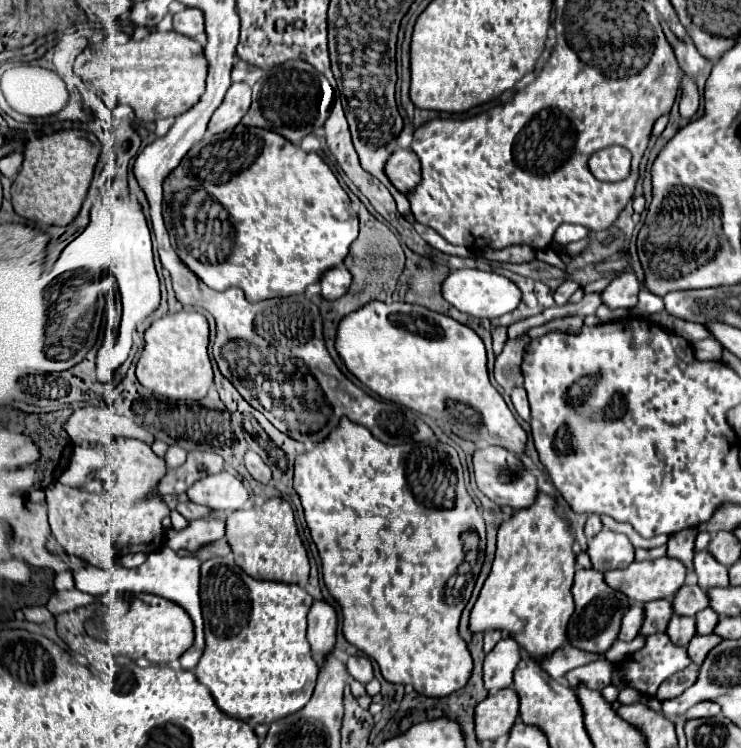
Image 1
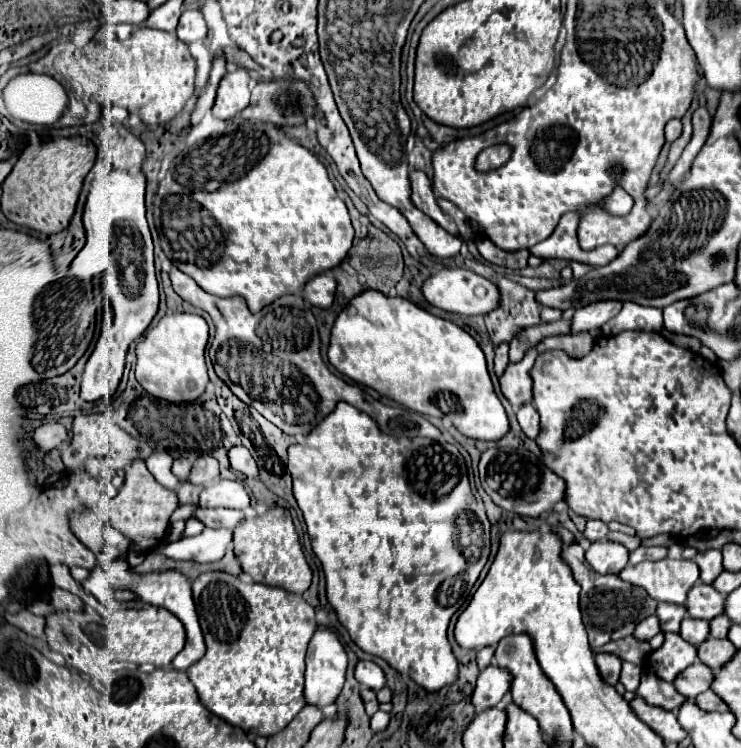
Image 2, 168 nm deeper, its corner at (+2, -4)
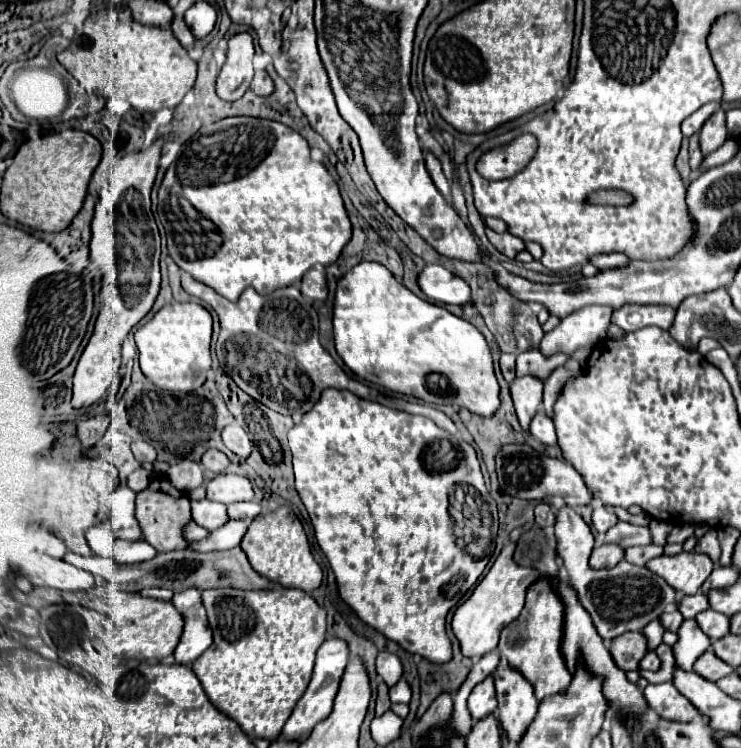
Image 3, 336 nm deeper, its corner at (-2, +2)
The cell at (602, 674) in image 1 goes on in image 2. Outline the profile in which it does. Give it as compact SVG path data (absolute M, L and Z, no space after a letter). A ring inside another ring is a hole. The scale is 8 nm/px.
M608 653L596 655L596 667L598 667L598 671L600 671L600 677L602 677L608 685L616 685L616 683L618 683L622 661L620 661L616 655L608 655Z

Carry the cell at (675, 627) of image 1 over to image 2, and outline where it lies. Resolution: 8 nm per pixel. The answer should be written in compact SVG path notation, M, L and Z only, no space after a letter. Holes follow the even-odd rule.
M684 619L680 625L680 637L692 645L700 645L708 637L708 621L702 619Z

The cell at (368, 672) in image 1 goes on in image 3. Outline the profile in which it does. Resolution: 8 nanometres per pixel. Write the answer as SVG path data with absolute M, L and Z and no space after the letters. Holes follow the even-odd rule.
M382 651L382 653L378 655L378 659L376 659L376 671L378 671L378 675L386 681L388 687L396 685L398 679L402 677L400 665L402 665L400 659L398 659L396 655L388 653L388 651Z

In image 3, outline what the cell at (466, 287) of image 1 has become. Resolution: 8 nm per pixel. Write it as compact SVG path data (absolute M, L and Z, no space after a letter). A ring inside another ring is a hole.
M426 265L418 275L418 285L424 295L436 303L464 305L470 301L470 289L466 281L442 265Z

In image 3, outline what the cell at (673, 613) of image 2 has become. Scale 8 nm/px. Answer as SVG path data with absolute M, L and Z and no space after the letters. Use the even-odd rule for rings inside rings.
M696 593L696 595L692 595L692 597L682 597L680 599L680 613L684 615L684 619L688 619L688 617L696 617L698 613L702 613L702 611L706 611L706 609L710 609L710 605L708 605L708 597L704 595L704 593Z

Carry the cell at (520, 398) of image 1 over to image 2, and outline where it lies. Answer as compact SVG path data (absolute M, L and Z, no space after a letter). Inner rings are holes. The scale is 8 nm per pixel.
M526 403L518 409L518 423L522 427L522 431L530 437L530 439L536 439L538 431L540 431L540 425L538 425L538 411L534 409L532 403Z

